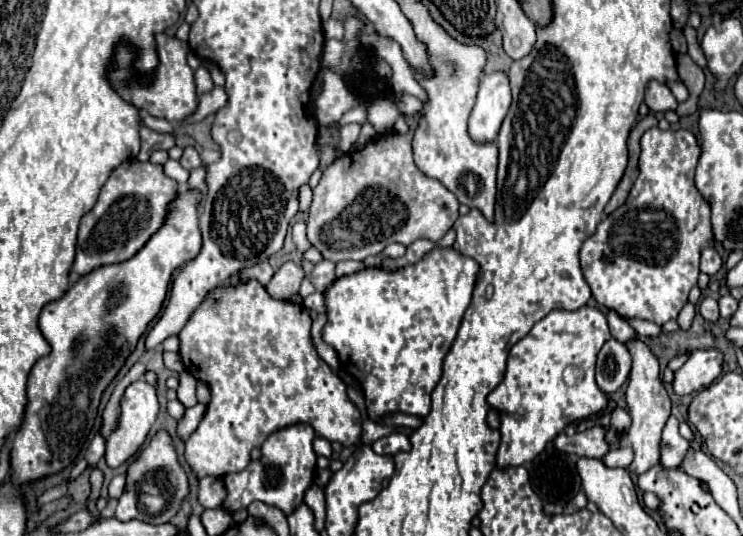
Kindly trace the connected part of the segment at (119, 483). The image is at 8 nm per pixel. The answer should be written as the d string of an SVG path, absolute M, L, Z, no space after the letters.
M119 474L119 476L115 476L115 478L111 480L111 484L109 484L109 496L107 496L107 500L119 498L121 492L123 492L123 488L125 488L125 476Z

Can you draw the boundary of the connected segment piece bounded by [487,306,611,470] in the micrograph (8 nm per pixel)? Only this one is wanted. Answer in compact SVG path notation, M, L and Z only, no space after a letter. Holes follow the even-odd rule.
M583 306L577 312L549 312L509 350L505 378L487 396L487 402L501 414L501 446L495 464L499 470L531 462L567 424L597 414L607 406L607 396L595 384L595 358L609 338L605 314ZM571 366L583 374L575 384L563 380L563 372Z

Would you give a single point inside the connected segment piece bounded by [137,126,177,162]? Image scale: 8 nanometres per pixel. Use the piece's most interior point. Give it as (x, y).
(150, 140)

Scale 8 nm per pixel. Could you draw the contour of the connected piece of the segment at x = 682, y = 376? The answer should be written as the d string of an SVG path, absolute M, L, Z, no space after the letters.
M695 350L689 360L675 372L673 392L677 396L687 396L691 392L709 386L721 374L723 354L719 350Z

